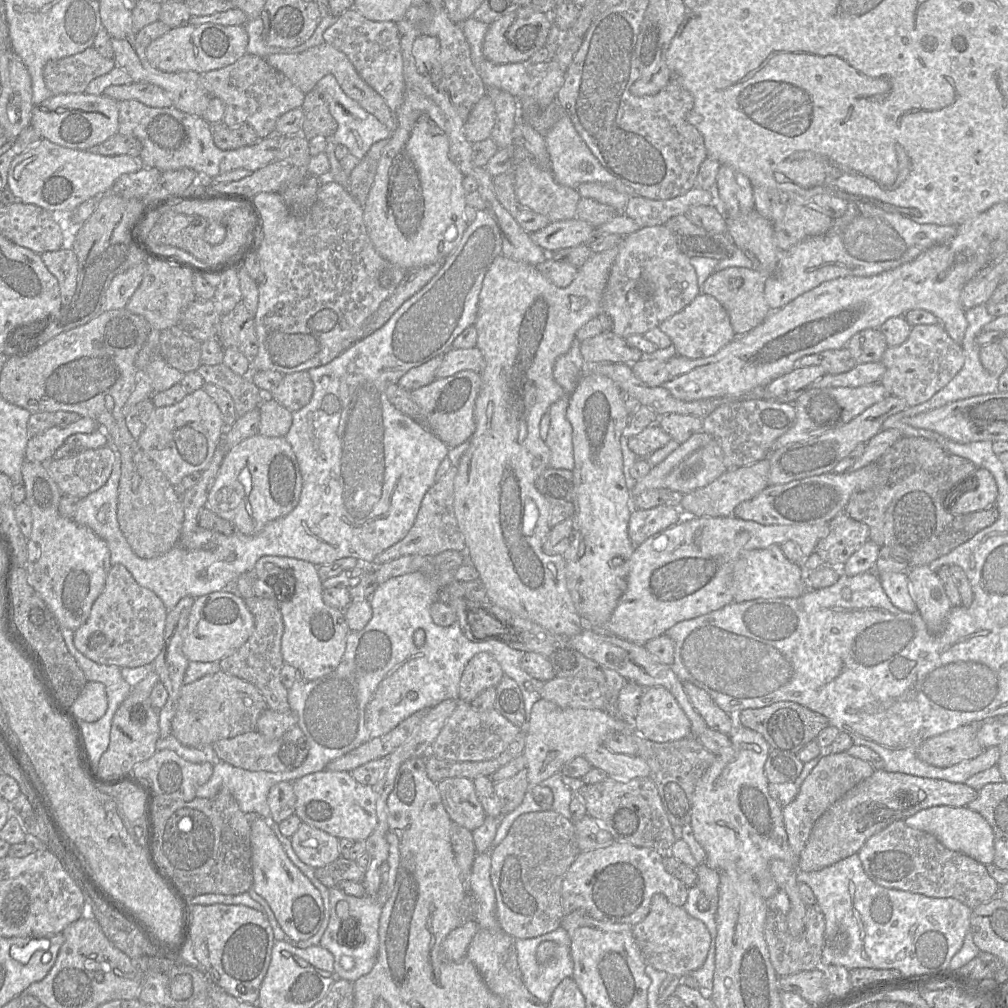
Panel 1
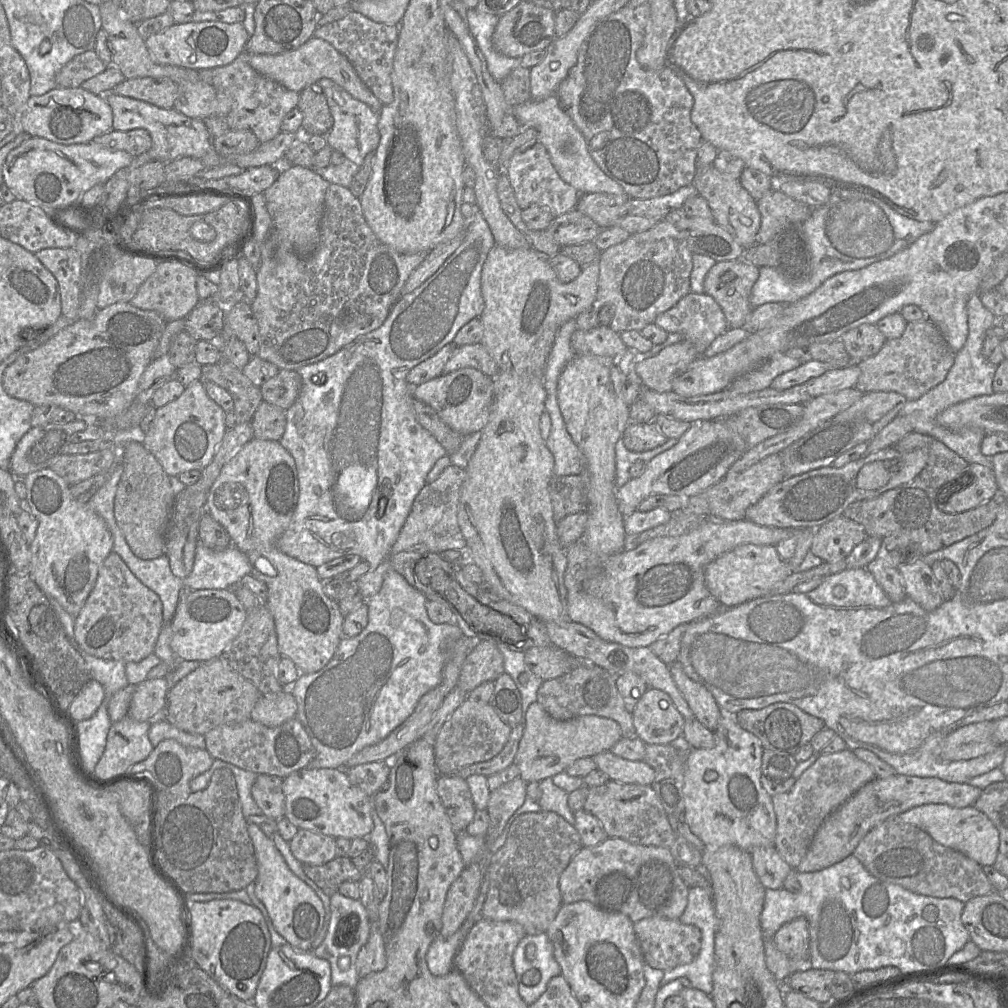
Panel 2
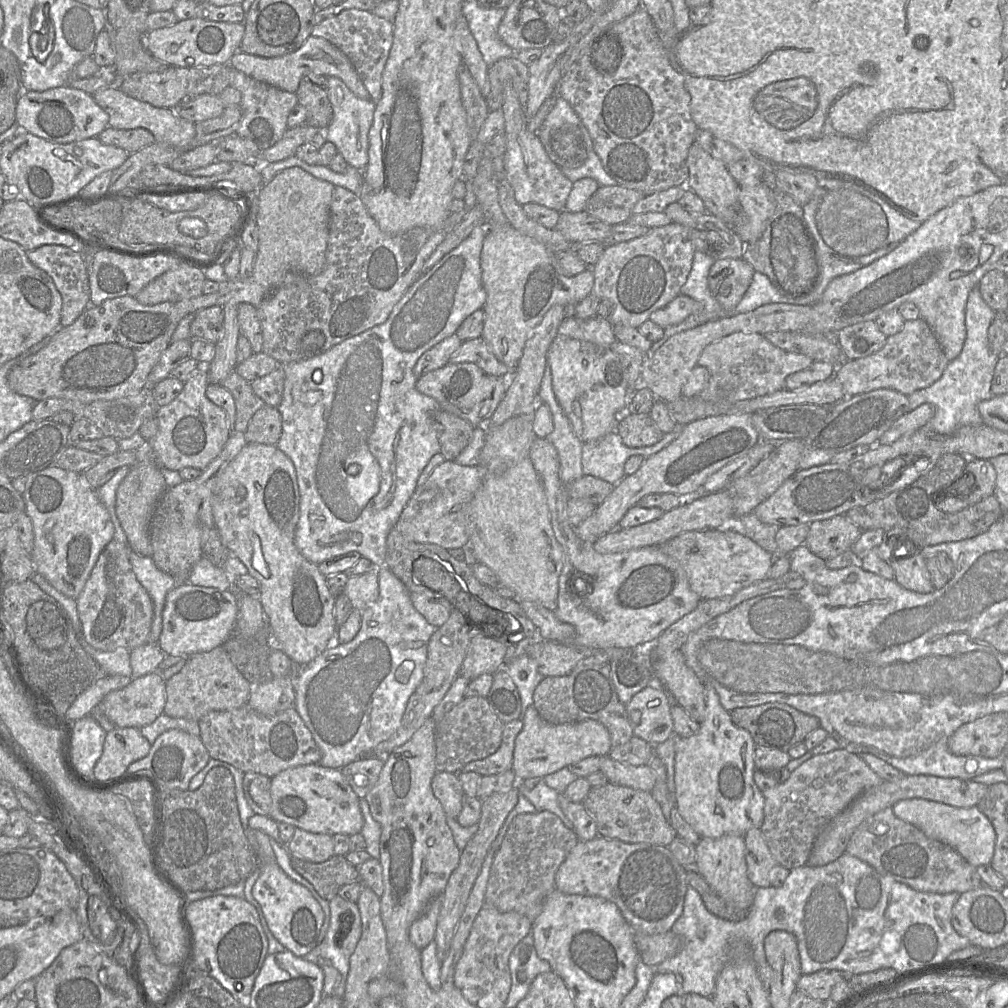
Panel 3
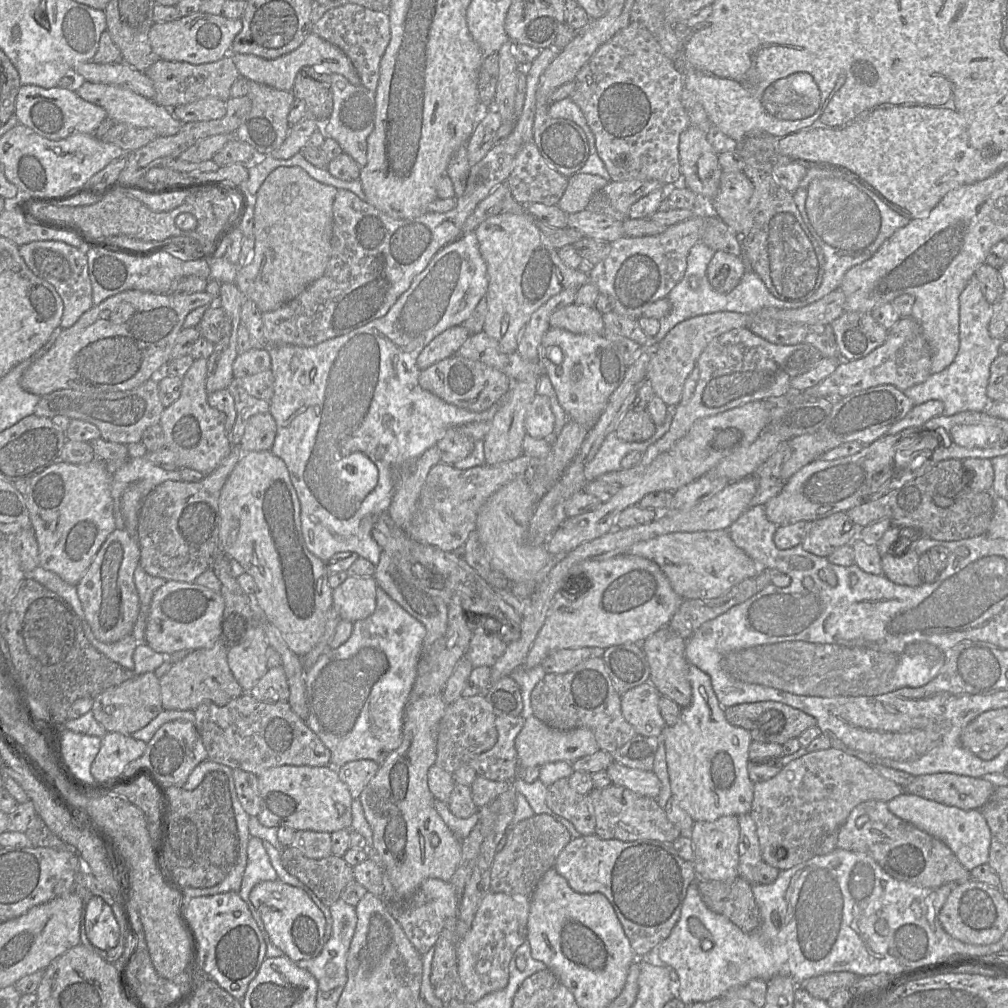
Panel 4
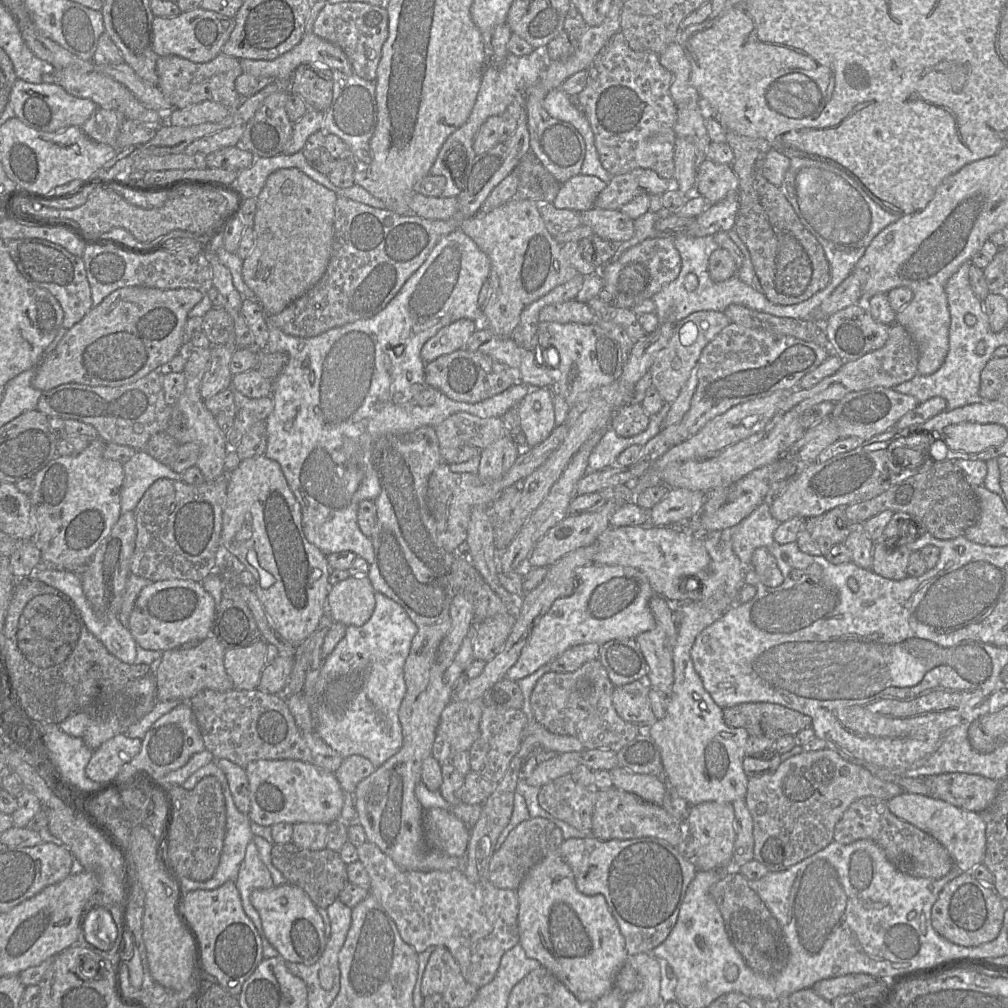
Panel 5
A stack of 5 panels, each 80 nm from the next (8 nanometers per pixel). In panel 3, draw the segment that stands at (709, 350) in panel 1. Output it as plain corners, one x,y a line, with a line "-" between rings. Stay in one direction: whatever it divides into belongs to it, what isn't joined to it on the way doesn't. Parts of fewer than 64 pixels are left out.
679,295
665,307
651,313
649,319
662,328
683,322
690,315
700,315
704,310
702,303
686,295

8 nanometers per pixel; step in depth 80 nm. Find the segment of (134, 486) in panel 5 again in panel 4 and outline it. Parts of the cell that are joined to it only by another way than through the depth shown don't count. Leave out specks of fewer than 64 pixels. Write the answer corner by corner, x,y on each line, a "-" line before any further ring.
142,441
127,445
130,459
114,472
111,484
113,514
116,528
125,529
121,510
121,497
133,483
141,482
149,490
167,480
181,481
180,470
165,470
143,457
148,451

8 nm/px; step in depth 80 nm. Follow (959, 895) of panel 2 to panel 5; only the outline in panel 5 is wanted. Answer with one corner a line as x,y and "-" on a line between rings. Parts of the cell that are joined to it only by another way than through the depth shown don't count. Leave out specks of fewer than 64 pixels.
872,796
863,797
853,802
835,825
833,841
840,844
849,844
857,840
867,839
877,844
888,861
903,874
928,879
939,879
945,876
954,866
947,850
931,835
897,818
890,812
886,802

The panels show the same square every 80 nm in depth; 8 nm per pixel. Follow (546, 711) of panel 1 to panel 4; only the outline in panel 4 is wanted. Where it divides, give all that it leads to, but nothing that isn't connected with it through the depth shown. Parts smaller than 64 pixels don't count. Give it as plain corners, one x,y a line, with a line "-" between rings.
533,714
525,719
523,728
515,739
515,749
518,761
517,777
520,777
519,770
521,771
533,767
539,768
546,763
556,761
572,763
600,750
591,730
587,728
576,728
567,731
553,729
544,724

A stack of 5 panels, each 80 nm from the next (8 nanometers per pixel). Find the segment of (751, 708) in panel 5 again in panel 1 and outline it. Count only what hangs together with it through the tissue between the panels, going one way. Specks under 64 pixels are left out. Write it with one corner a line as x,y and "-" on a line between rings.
782,701
759,709
745,709
739,713
742,726
761,734
773,750
798,754
819,733
829,726
829,720
805,706
795,702

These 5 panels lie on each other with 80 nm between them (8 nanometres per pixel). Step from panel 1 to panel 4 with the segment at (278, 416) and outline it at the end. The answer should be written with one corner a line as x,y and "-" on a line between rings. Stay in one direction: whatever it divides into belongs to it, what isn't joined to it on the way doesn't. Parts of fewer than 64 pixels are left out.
270,412
256,414
247,423
239,447
243,453
270,450
277,433
277,425

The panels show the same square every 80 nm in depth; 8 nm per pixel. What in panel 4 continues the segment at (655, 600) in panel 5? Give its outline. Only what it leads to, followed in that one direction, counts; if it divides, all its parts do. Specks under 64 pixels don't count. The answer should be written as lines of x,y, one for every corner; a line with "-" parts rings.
664,626
646,638
641,644
650,668
649,682
662,697
676,702
680,708
688,707
692,701
692,689
688,680
689,662
685,656
686,641

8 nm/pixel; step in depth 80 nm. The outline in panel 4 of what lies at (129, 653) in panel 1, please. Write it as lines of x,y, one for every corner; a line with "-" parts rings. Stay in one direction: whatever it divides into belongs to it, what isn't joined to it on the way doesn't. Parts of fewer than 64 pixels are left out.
116,528
104,541
89,568
77,584
85,619
101,642
114,643
131,635
140,612
140,600
134,582
140,548
126,529

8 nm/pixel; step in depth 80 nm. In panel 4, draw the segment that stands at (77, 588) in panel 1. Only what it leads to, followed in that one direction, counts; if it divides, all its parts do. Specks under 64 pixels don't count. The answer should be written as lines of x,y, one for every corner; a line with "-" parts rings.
98,458
87,464
57,461
29,478
25,502
38,543
39,565
69,584
79,583
104,541
116,529
112,479
106,462

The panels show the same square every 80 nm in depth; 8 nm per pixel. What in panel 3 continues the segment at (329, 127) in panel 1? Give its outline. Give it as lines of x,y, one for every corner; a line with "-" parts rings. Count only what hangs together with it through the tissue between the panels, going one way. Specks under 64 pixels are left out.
304,76
295,94
298,103
306,109
306,125
324,132
332,121
332,105
327,88

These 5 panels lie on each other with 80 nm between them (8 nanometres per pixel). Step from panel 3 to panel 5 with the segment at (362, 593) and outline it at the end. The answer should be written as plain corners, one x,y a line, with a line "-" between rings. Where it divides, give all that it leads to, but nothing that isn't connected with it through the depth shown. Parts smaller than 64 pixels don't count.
349,576
330,587
327,608
334,622
362,626
375,607
375,590
367,576

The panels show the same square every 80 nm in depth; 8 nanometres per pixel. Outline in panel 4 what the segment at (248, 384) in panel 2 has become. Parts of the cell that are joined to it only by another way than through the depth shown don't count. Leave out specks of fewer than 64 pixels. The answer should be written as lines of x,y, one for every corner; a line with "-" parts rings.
233,378
227,389
234,398
236,410
236,419
229,439
231,445
239,445
249,419
256,414
269,412
270,402
248,394
241,385
240,378

